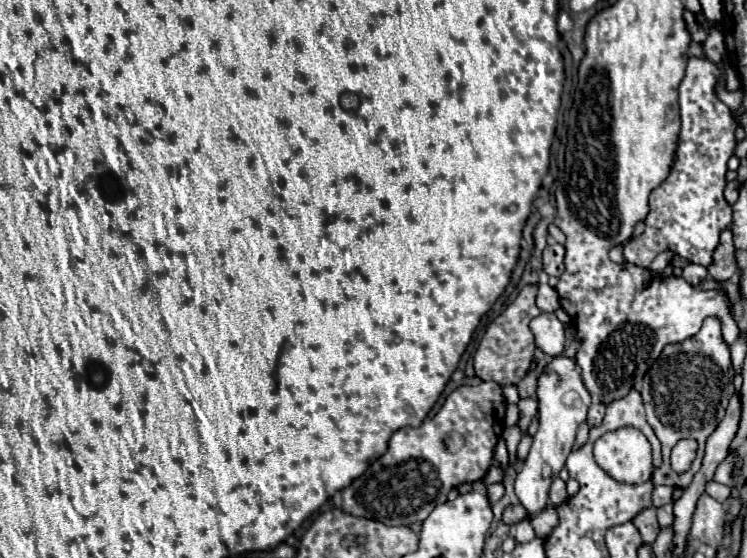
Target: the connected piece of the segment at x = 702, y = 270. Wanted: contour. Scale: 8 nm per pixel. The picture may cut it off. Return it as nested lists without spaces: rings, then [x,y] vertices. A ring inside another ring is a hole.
[[[687,264],[683,268],[683,278],[689,280],[689,284],[693,284],[693,286],[697,286],[701,280],[705,280],[705,276],[707,276],[707,268],[701,264]]]

